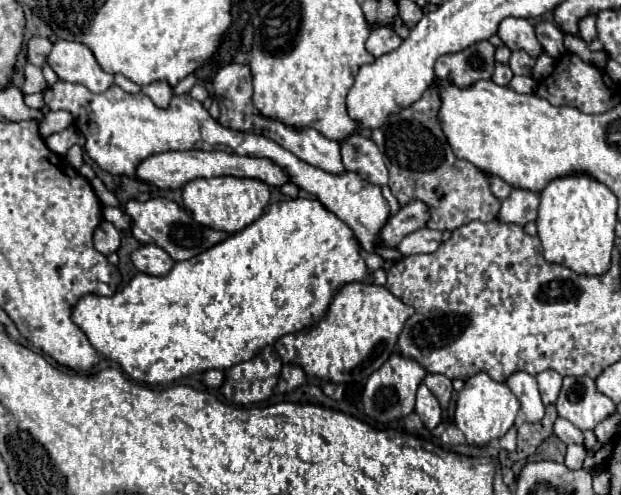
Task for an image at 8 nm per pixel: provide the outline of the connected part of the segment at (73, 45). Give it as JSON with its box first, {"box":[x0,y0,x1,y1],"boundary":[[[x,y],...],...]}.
{"box":[48,39,114,93],"boundary":[[[58,39],[48,55],[48,65],[62,81],[84,85],[92,93],[104,93],[114,83],[114,75],[102,71],[92,51],[78,41]]]}

